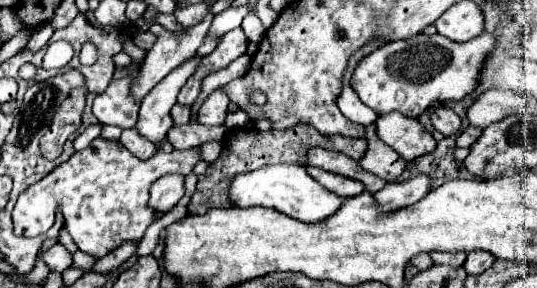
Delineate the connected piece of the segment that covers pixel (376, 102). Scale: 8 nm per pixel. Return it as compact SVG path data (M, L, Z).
M487 32L465 44L453 42L441 34L417 34L409 40L387 42L357 64L351 76L351 88L359 100L379 116L397 110L409 118L417 118L437 100L461 100L471 94L477 86L481 64L493 50L493 44L495 38Z

